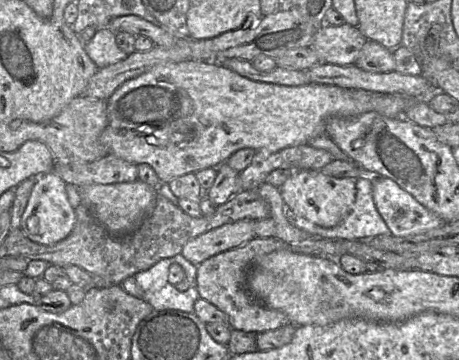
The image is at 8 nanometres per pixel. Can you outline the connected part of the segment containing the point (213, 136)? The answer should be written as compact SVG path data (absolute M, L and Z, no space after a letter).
M184 61L166 63L153 67L146 73L124 82L107 100L108 125L101 134L100 141L113 154L136 165L149 164L157 173L160 183L170 183L176 177L196 173L210 167L219 167L236 151L252 148L256 151L276 152L291 146L308 144L313 138L325 132L326 121L331 117L355 117L366 112L377 112L387 118L404 118L406 110L413 104L415 98L400 93L380 93L363 89L342 88L335 85L308 83L301 86L283 86L272 83L250 80L230 70L219 62Z

